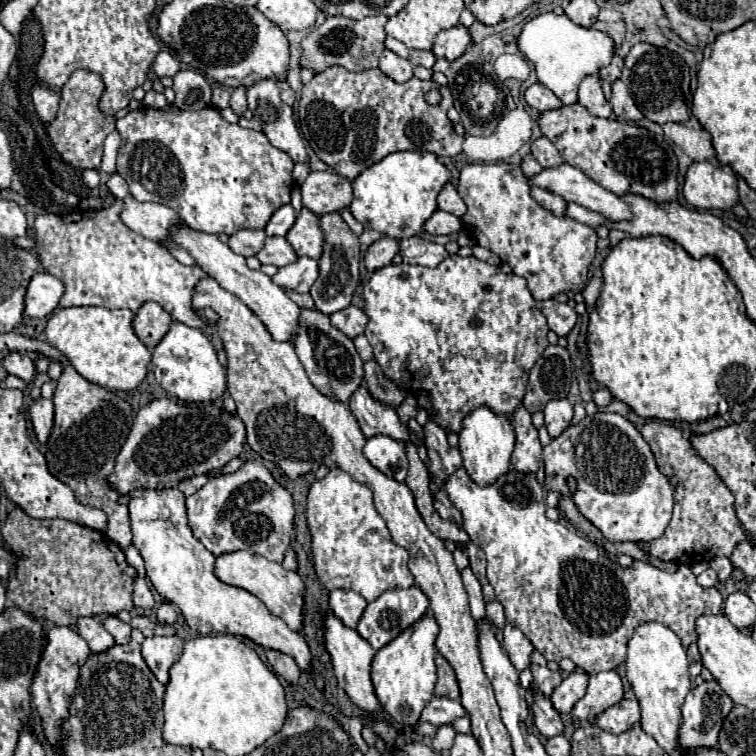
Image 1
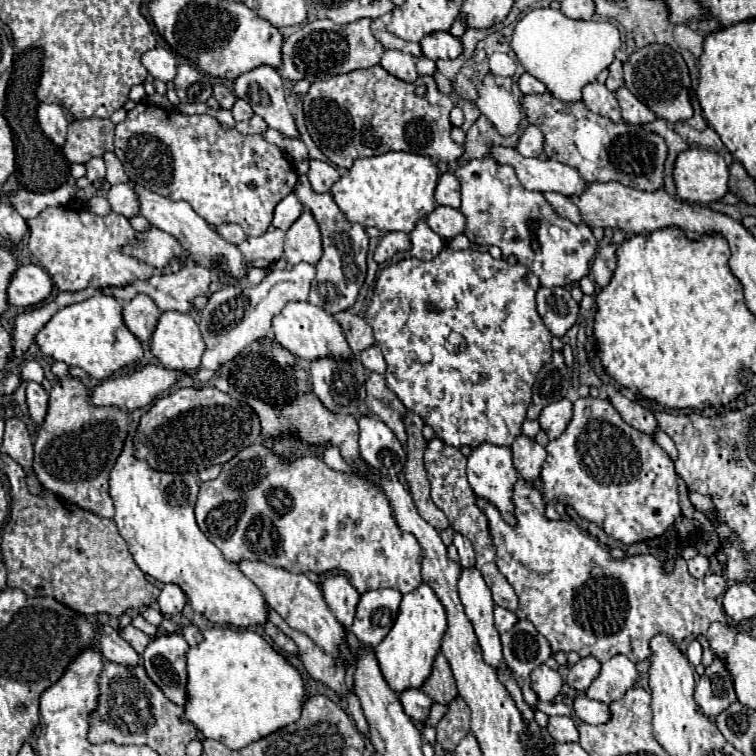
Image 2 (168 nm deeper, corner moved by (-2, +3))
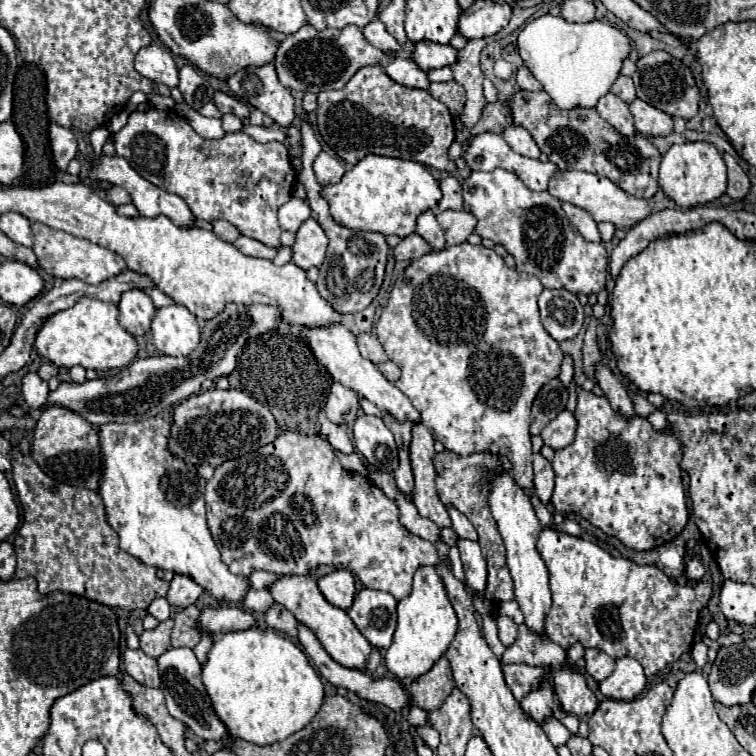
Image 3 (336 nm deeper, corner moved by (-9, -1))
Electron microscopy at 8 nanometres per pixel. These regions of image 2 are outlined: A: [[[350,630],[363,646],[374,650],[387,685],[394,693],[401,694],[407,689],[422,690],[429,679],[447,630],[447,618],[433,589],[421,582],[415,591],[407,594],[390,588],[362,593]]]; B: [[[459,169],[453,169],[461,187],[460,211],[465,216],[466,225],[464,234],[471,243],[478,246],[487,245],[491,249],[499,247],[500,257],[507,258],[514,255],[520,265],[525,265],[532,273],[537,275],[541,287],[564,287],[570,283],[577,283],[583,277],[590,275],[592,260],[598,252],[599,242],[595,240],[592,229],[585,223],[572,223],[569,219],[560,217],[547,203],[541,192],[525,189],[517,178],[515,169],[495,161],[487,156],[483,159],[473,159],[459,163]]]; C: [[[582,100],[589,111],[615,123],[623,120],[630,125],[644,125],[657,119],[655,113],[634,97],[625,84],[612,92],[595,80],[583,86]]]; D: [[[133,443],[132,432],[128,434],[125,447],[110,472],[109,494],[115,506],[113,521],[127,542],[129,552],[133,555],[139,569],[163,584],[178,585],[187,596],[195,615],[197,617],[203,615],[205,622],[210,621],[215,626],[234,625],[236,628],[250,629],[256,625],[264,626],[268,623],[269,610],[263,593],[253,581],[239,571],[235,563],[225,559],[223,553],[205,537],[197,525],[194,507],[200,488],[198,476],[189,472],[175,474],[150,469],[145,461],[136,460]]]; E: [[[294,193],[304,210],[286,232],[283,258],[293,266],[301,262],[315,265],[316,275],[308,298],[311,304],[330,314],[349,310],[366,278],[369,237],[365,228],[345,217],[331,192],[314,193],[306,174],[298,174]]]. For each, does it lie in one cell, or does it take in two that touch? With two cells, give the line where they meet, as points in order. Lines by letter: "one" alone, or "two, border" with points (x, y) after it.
A: two, border (404, 594), (400, 600), (399, 611), (394, 623), (386, 635), (372, 648)
B: one
C: two, border (614, 92), (613, 94), (622, 119)
D: one
E: two, border (304, 208), (306, 207), (312, 214), (321, 236), (321, 256), (316, 264)

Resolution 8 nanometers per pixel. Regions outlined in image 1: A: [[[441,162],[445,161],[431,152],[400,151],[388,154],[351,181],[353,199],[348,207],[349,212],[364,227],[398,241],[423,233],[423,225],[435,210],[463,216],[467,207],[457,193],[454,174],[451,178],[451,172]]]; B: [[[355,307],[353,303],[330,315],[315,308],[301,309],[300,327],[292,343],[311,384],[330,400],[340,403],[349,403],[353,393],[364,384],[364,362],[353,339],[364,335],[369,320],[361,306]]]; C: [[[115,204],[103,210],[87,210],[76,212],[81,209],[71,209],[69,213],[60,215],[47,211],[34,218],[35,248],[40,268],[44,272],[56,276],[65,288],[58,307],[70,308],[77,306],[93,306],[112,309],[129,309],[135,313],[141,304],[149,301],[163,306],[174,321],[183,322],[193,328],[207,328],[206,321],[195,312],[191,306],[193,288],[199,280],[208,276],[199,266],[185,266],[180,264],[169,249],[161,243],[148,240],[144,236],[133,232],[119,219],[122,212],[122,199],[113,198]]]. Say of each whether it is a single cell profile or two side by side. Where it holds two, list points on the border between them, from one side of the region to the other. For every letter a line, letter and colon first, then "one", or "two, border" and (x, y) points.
A: two, border (452, 182), (448, 182), (438, 192), (436, 196), (438, 208)
B: two, border (329, 315), (328, 319), (352, 339)
C: one

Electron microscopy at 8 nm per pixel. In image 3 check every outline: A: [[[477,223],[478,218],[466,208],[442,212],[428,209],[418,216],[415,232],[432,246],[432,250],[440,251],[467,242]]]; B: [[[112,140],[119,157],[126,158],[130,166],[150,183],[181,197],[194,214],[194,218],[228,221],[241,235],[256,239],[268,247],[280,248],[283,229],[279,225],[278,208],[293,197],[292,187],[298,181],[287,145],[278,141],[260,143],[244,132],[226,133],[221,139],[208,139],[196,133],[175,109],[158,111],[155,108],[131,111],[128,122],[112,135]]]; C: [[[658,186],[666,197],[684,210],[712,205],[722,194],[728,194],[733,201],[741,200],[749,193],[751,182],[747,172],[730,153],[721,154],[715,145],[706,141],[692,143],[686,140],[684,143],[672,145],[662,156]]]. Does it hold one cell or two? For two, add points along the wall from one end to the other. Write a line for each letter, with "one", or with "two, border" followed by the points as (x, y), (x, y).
A: two, border (436, 211), (434, 213), (435, 219), (444, 233), (444, 240), (447, 245)
B: one
C: two, border (721, 154), (726, 168), (726, 193)

